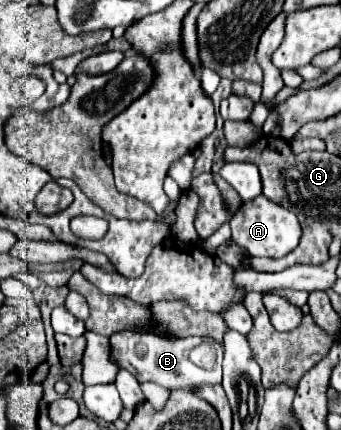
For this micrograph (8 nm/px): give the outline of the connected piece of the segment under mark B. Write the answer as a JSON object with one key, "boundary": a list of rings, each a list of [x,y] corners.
{"boundary":[[[114,332],[110,336],[110,344],[114,344],[114,358],[122,362],[122,368],[126,368],[130,374],[136,376],[138,382],[156,382],[168,390],[196,390],[204,384],[218,384],[222,382],[222,358],[220,352],[214,360],[214,368],[206,370],[190,360],[190,352],[204,344],[212,342],[206,336],[188,336],[188,338],[166,338],[156,334],[138,334],[138,332]]]}

